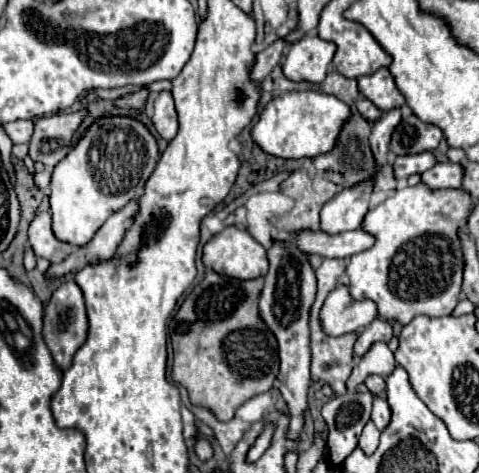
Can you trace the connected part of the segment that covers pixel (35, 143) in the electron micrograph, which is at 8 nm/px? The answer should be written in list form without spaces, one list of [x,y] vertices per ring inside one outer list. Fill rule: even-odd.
[[[83,111],[79,113],[55,113],[51,117],[41,117],[37,123],[35,123],[35,131],[29,139],[29,155],[31,159],[37,163],[43,163],[45,167],[55,167],[69,151],[69,147],[73,145],[73,131],[77,129],[77,125],[81,123],[83,119]]]

